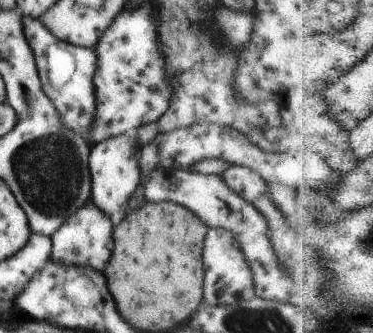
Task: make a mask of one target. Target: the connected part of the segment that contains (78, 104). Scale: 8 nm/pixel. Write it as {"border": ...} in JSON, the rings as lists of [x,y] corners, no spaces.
{"border":[[[24,16],[22,20],[25,37],[35,55],[35,63],[45,95],[57,107],[63,125],[67,125],[69,129],[73,129],[86,140],[93,127],[93,121],[95,121],[95,86],[93,85],[94,75],[97,71],[95,50],[88,47],[77,47],[67,41],[57,39],[41,23],[41,20],[27,16]]]}

